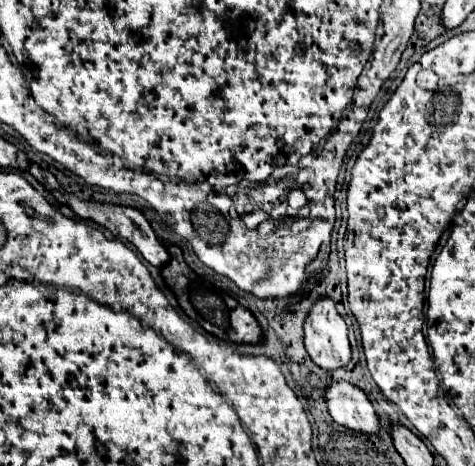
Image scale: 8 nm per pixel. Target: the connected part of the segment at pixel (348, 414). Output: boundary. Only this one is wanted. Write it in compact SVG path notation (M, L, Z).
M345 380L331 382L323 388L323 398L327 402L331 418L337 424L365 434L379 432L379 418L375 414L375 408L361 388Z

